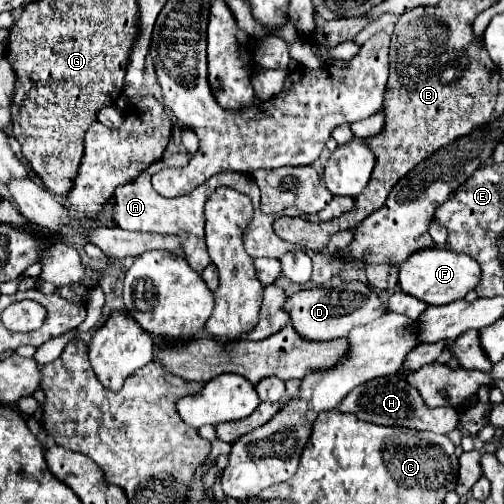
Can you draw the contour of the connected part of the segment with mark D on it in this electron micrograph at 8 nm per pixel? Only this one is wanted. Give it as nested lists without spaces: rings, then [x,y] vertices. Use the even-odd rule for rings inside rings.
[[[337,281],[337,283],[325,285],[325,287],[303,289],[295,295],[291,295],[285,301],[283,309],[285,309],[285,313],[291,315],[293,329],[307,341],[341,339],[353,327],[367,325],[385,313],[385,305],[375,295],[375,291],[369,289],[369,285],[359,283],[359,281]]]

